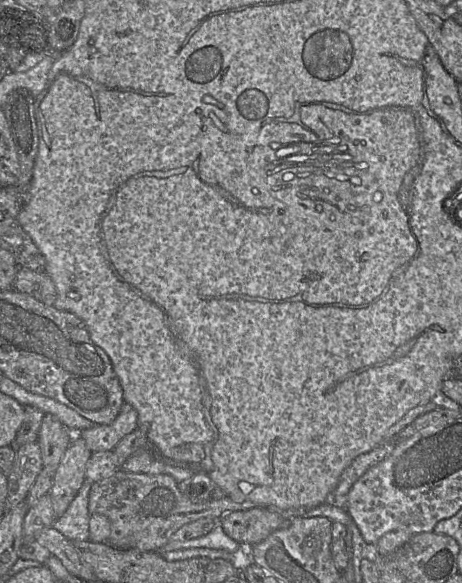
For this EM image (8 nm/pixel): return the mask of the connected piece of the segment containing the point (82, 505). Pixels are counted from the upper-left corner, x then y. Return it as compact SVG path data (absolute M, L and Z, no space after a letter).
M86 478L66 512L56 519L52 528L71 541L89 540L89 492L91 482Z

